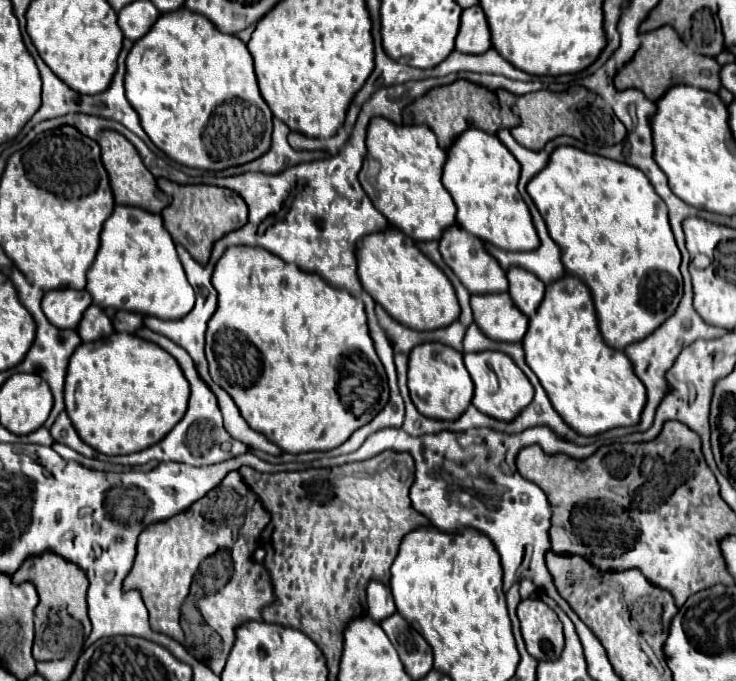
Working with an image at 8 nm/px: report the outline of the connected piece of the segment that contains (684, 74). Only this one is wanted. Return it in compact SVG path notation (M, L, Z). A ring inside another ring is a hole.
M662 26L652 32L640 34L640 48L628 60L622 68L618 68L614 76L614 86L618 90L626 88L638 88L642 90L652 102L656 102L670 86L674 84L688 84L688 86L698 86L708 92L718 92L720 84L720 64L714 58L706 58L700 54L694 54L686 48L686 44L680 40L676 30L672 26Z

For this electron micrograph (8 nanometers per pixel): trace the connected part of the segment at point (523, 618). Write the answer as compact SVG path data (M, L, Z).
M538 598L518 604L518 618L526 650L536 660L558 660L564 650L562 622L556 612Z

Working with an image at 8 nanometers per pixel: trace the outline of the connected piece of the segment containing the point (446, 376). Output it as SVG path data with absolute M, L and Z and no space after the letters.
M426 342L414 346L408 360L408 388L412 402L424 416L436 420L454 420L458 418L472 400L472 378L462 362L462 352L440 344L440 342Z

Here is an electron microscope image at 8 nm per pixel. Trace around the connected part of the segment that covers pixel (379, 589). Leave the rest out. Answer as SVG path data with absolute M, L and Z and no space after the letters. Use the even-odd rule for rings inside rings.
M370 582L368 584L368 614L380 622L384 618L388 618L390 614L396 612L394 600L392 600L392 592L386 584L382 582Z

